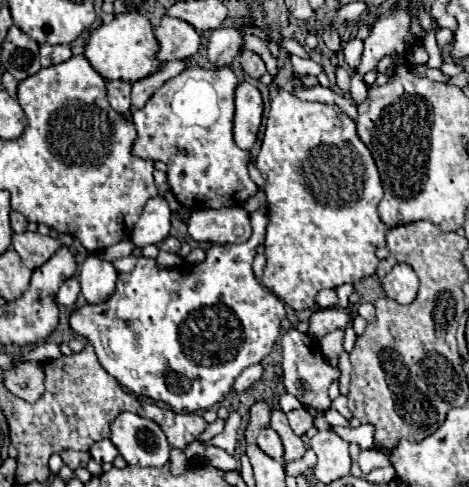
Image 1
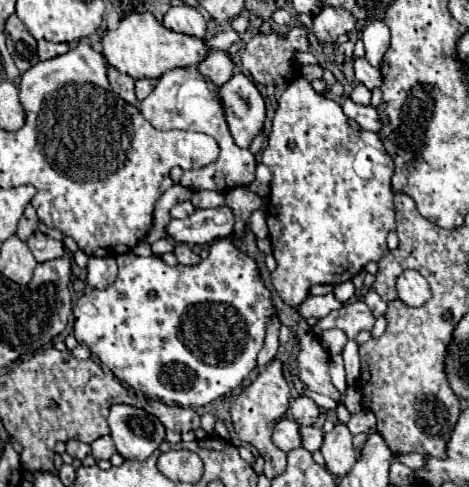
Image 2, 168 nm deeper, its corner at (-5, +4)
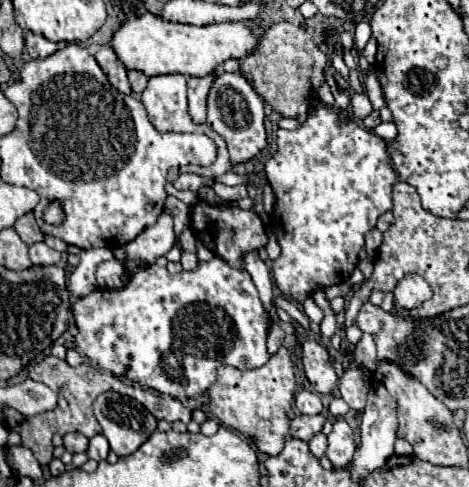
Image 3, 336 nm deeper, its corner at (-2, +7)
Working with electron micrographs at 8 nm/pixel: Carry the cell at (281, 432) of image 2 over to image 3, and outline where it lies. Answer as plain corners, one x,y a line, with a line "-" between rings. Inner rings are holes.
296,415
290,419
290,429
288,429
288,437
296,437
296,439
302,439
302,441
308,441
314,433
318,433
324,425
324,417
322,415
314,415
314,417
308,417
308,415

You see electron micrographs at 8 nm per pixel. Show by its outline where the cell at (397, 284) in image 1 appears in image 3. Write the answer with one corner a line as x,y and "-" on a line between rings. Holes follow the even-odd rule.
414,273
406,275
404,279
400,279
396,289
394,289
394,299
404,309
416,309
424,301
428,301
430,297
432,297
430,285
426,283
424,277
414,275

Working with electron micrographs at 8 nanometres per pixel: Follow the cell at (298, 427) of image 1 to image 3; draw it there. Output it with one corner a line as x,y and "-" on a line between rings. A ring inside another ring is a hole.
300,391
296,395
296,409
304,415
318,415
322,411
322,399
318,393
312,393
312,391

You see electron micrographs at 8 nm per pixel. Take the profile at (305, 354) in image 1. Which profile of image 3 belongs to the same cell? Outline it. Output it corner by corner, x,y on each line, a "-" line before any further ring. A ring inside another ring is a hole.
306,339
302,343
302,365
304,365
304,373
310,381
310,385
318,393
328,395
336,387
338,377
332,369
328,351
320,343
316,343
312,339

